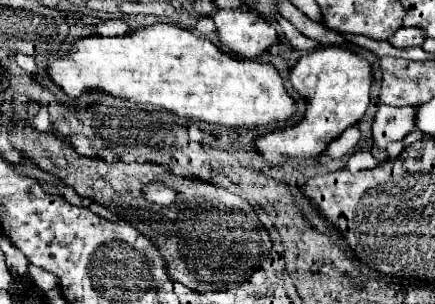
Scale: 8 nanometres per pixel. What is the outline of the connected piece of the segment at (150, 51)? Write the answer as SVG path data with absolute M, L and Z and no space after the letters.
M154 23L132 31L126 37L86 37L76 41L68 57L54 55L48 59L48 73L72 99L80 97L86 89L102 89L114 97L124 97L140 109L158 107L178 113L188 119L202 119L226 127L262 127L286 123L296 115L298 103L286 91L278 69L272 63L252 59L236 59L218 49L210 39L196 37L188 29L174 23Z

